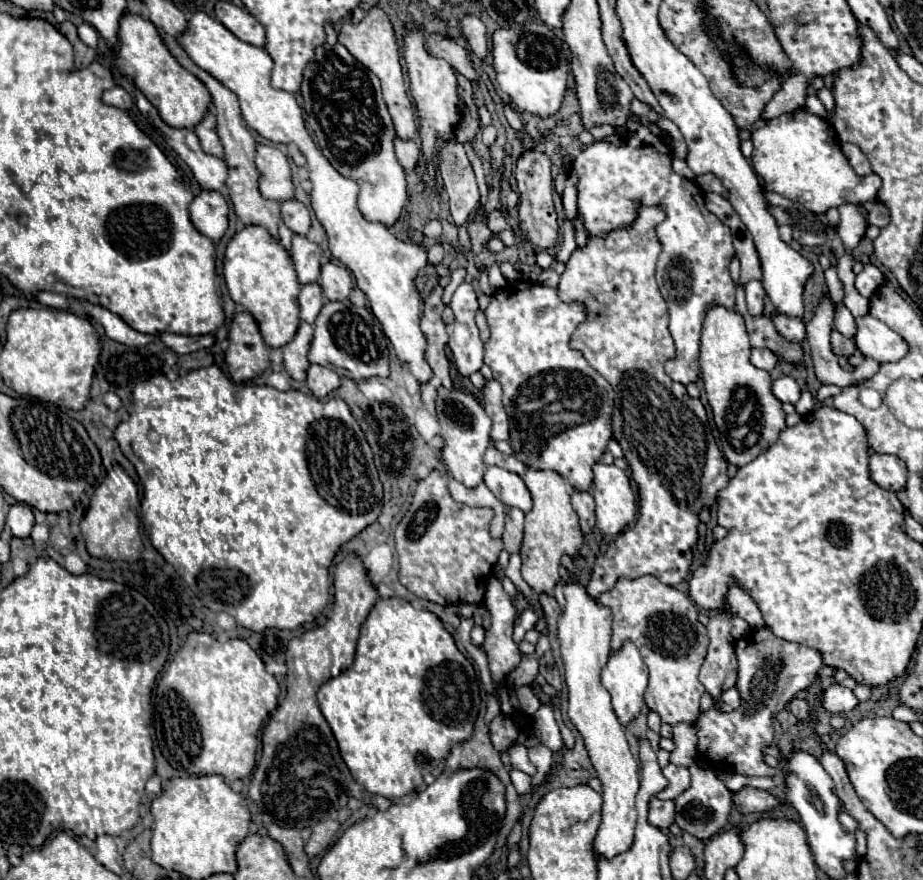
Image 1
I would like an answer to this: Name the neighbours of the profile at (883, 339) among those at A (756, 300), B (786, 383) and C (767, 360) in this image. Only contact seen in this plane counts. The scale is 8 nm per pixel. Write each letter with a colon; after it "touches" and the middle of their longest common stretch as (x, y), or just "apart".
A: apart
B: apart
C: apart

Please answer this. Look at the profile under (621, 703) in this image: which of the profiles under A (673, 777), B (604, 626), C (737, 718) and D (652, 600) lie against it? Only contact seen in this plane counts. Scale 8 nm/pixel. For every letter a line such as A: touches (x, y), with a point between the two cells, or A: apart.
A: apart
B: touches (608, 692)
C: apart
D: touches (644, 664)

